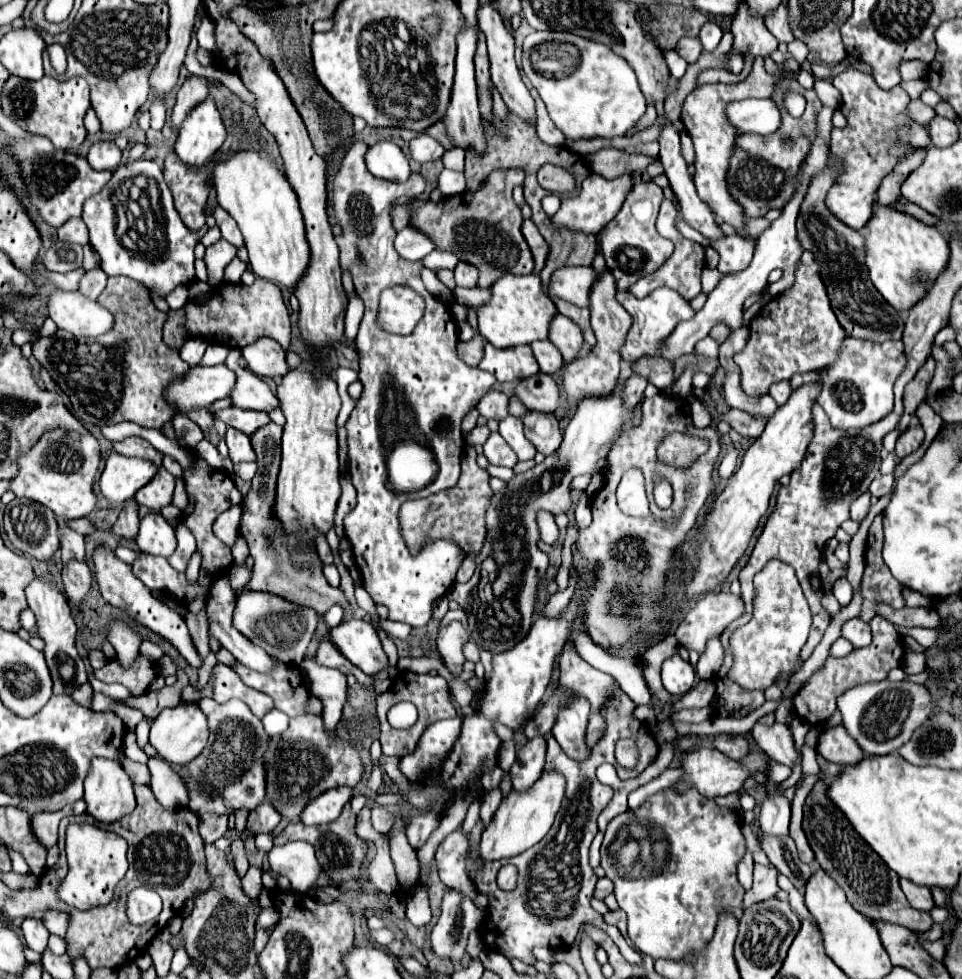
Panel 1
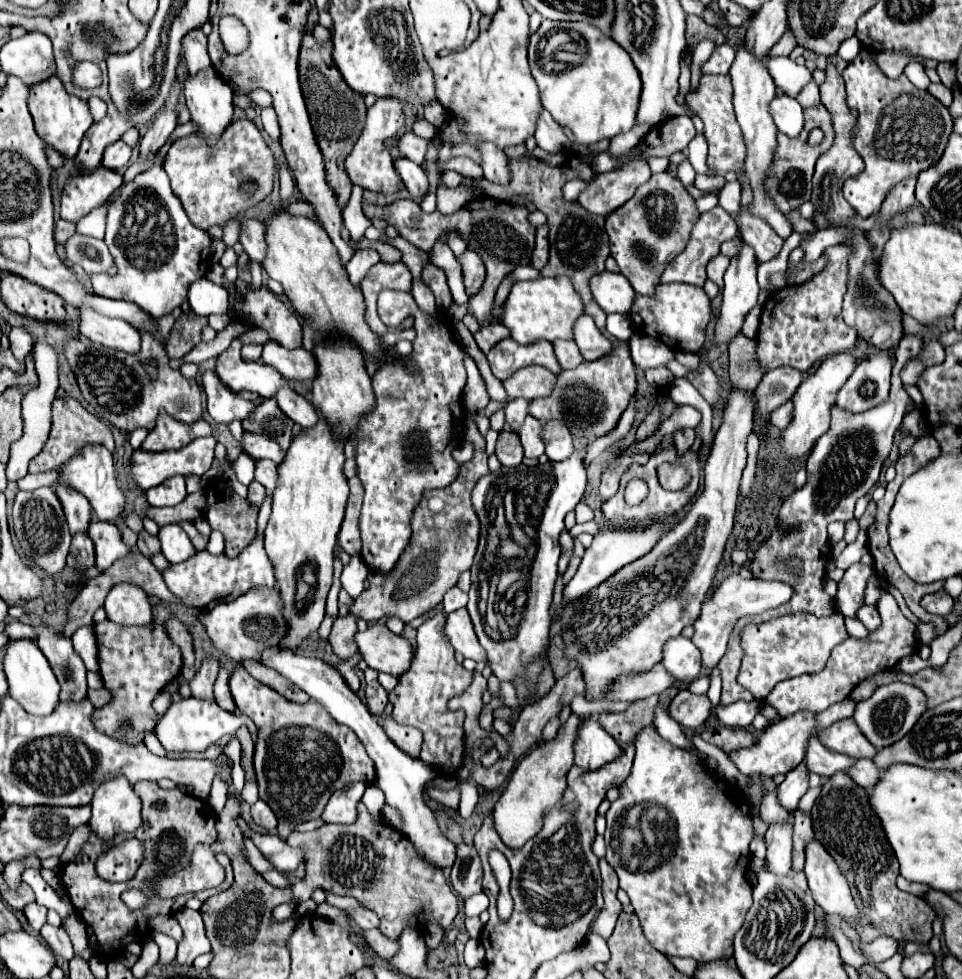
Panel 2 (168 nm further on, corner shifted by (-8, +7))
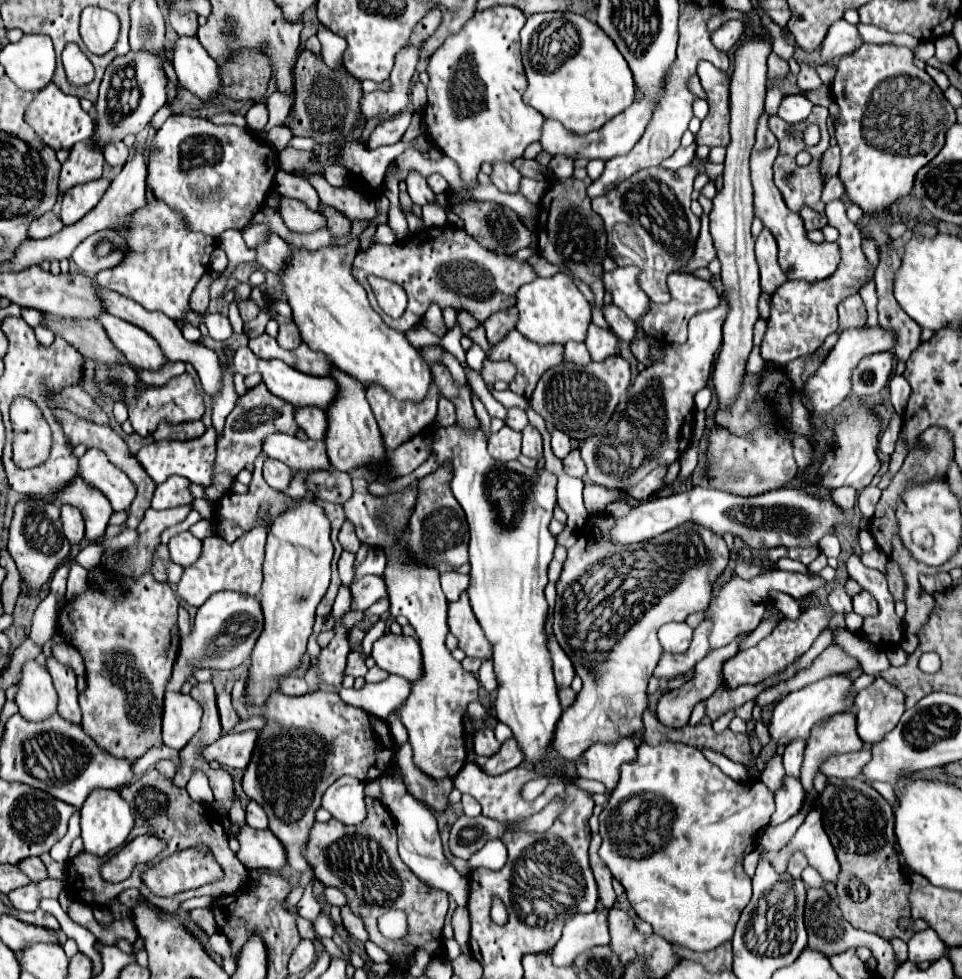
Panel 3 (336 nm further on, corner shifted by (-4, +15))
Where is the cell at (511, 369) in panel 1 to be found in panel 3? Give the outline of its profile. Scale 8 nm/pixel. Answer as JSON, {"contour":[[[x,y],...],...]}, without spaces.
{"contour":[[[512,330],[500,344],[490,348],[488,358],[512,360],[518,368],[513,381],[516,383],[516,394],[530,400],[540,376],[562,362],[562,350],[564,348],[560,344],[536,344],[520,336],[520,332]]]}

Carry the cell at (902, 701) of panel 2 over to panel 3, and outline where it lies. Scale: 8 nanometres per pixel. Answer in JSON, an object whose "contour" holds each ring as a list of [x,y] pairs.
{"contour":[[[876,678],[868,688],[860,690],[854,700],[858,718],[858,736],[868,746],[882,740],[904,714],[904,692],[884,678]]]}

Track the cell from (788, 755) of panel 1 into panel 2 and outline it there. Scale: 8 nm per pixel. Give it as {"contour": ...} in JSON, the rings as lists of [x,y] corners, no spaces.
{"contour":[[[812,738],[808,746],[808,754],[806,754],[806,764],[810,772],[822,778],[830,778],[836,772],[848,772],[856,764],[856,760],[846,754],[830,752],[828,748],[820,744],[818,738]]]}

